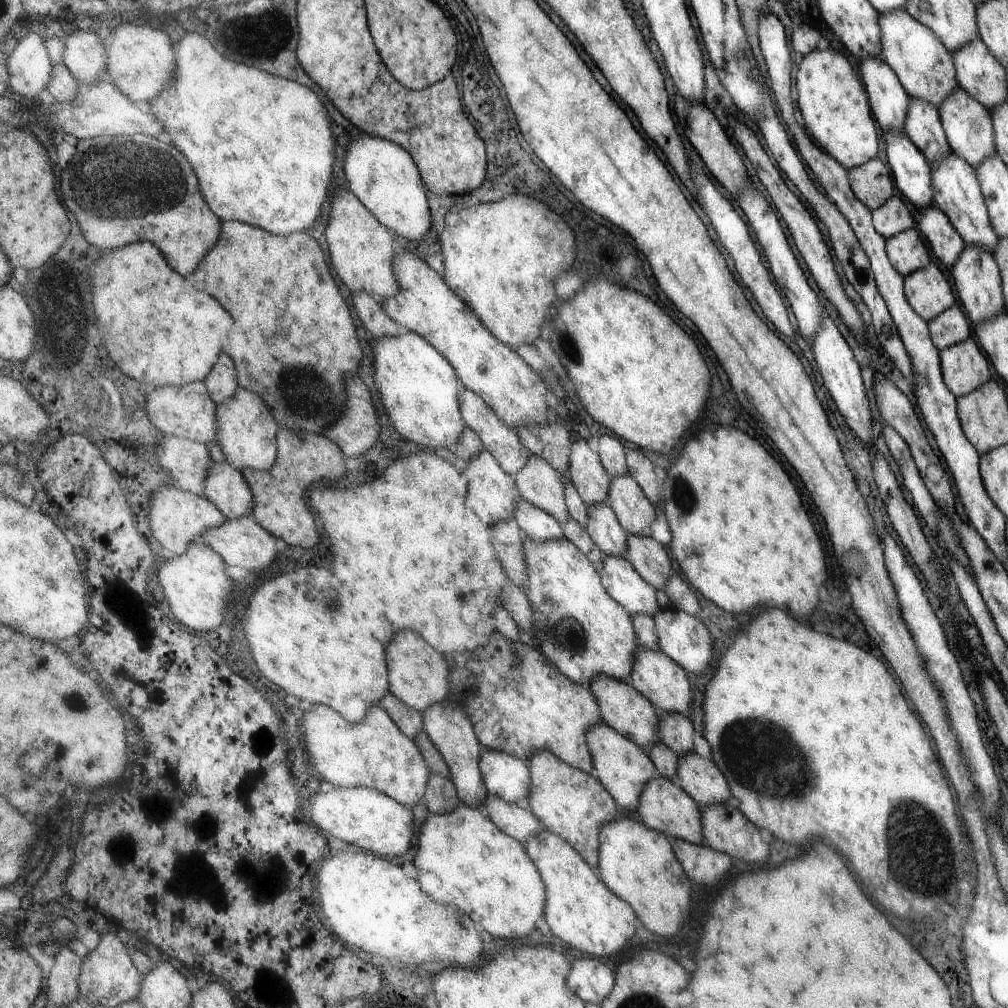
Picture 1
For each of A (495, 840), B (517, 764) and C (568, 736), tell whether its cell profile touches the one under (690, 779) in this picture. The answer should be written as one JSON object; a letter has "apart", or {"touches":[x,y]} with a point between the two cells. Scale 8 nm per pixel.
{"A":"apart","B":"apart","C":"apart"}

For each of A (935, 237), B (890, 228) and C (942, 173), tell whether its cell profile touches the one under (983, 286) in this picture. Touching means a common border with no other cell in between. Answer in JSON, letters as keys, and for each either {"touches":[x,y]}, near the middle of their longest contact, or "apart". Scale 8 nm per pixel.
{"A":{"touches":[958,257]},"B":"apart","C":{"touches":[979,247]}}

